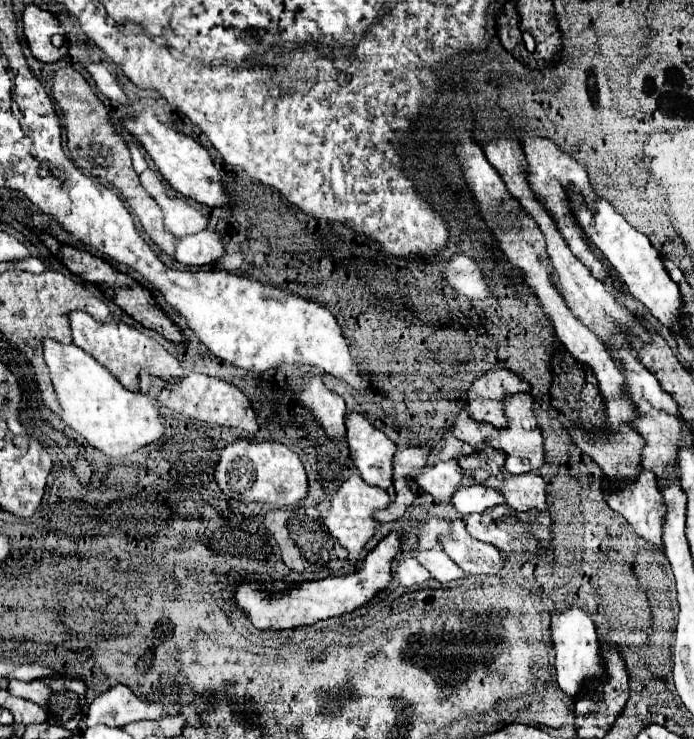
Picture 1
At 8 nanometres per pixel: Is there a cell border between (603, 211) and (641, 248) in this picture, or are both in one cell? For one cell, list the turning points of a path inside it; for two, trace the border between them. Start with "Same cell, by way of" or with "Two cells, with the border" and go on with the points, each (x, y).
Same cell, by way of (617, 250)

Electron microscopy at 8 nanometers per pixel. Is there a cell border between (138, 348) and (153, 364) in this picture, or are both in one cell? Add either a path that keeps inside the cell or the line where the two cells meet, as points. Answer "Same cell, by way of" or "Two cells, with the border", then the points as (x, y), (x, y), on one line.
Same cell, by way of (145, 364)

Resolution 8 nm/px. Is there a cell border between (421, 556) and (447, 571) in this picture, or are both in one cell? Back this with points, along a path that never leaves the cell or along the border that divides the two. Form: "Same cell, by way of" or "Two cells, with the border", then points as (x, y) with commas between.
Same cell, by way of (435, 558)

